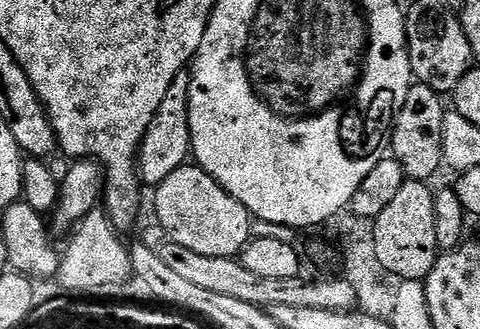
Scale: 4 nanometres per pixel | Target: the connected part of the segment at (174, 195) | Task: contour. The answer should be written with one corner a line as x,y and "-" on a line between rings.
184,166
173,170
165,182
161,182
155,189
155,212
168,232
170,239
181,246
189,246
189,250
197,250
197,254
210,256
238,257
242,250
253,238
251,234
252,215
237,198
233,198
221,185
198,166

